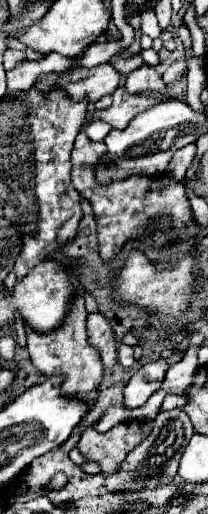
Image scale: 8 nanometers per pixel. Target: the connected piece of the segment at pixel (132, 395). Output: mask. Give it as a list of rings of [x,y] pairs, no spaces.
[[[177,352],[173,354],[171,358],[159,358],[159,360],[153,360],[145,366],[141,366],[131,378],[129,382],[125,384],[123,388],[123,394],[125,394],[125,406],[127,408],[139,408],[147,402],[147,398],[155,392],[155,388],[159,386],[159,382],[165,378],[165,372],[167,368],[181,360],[183,356]]]

